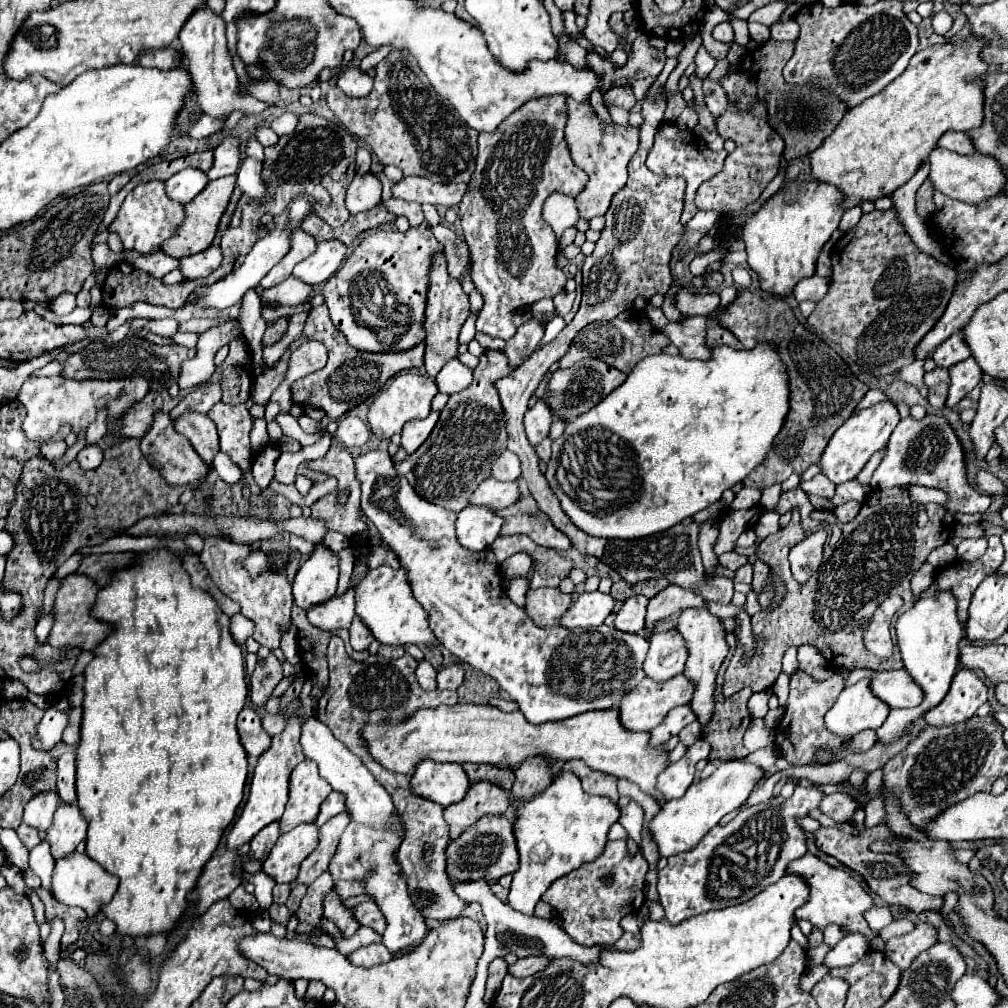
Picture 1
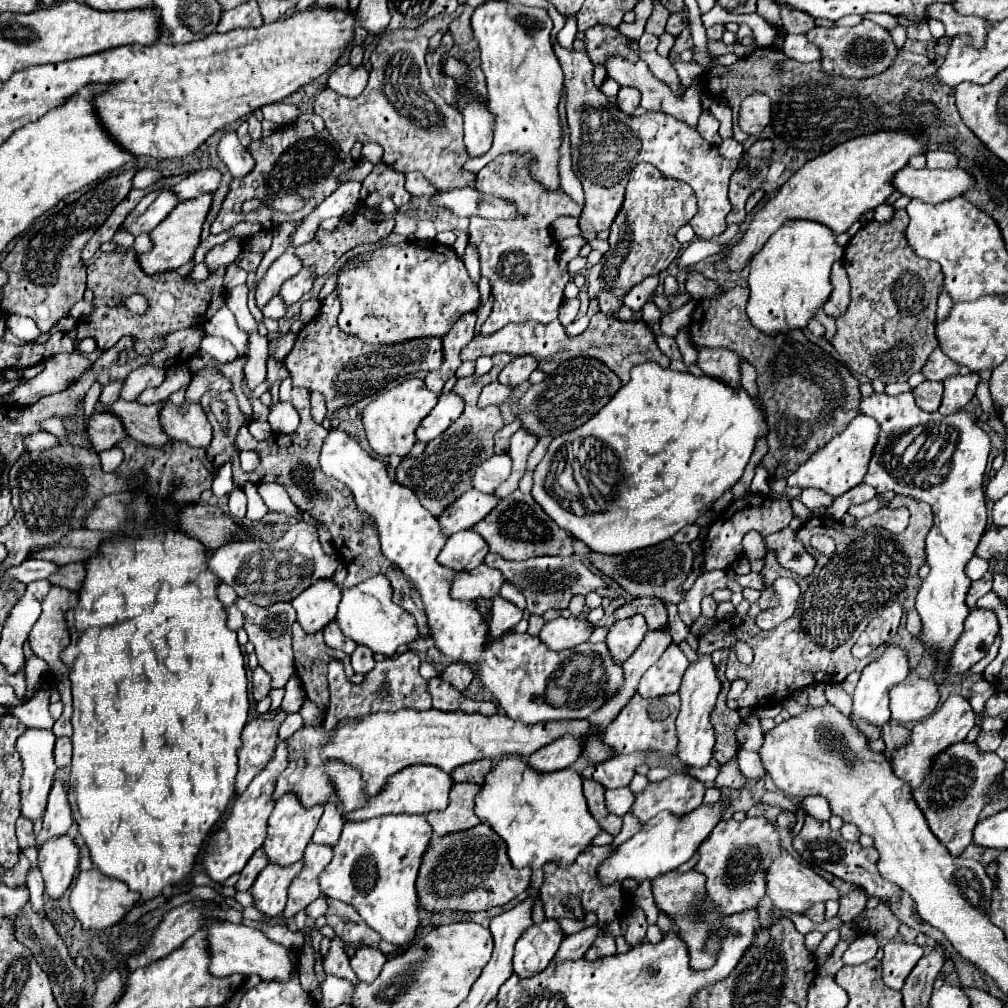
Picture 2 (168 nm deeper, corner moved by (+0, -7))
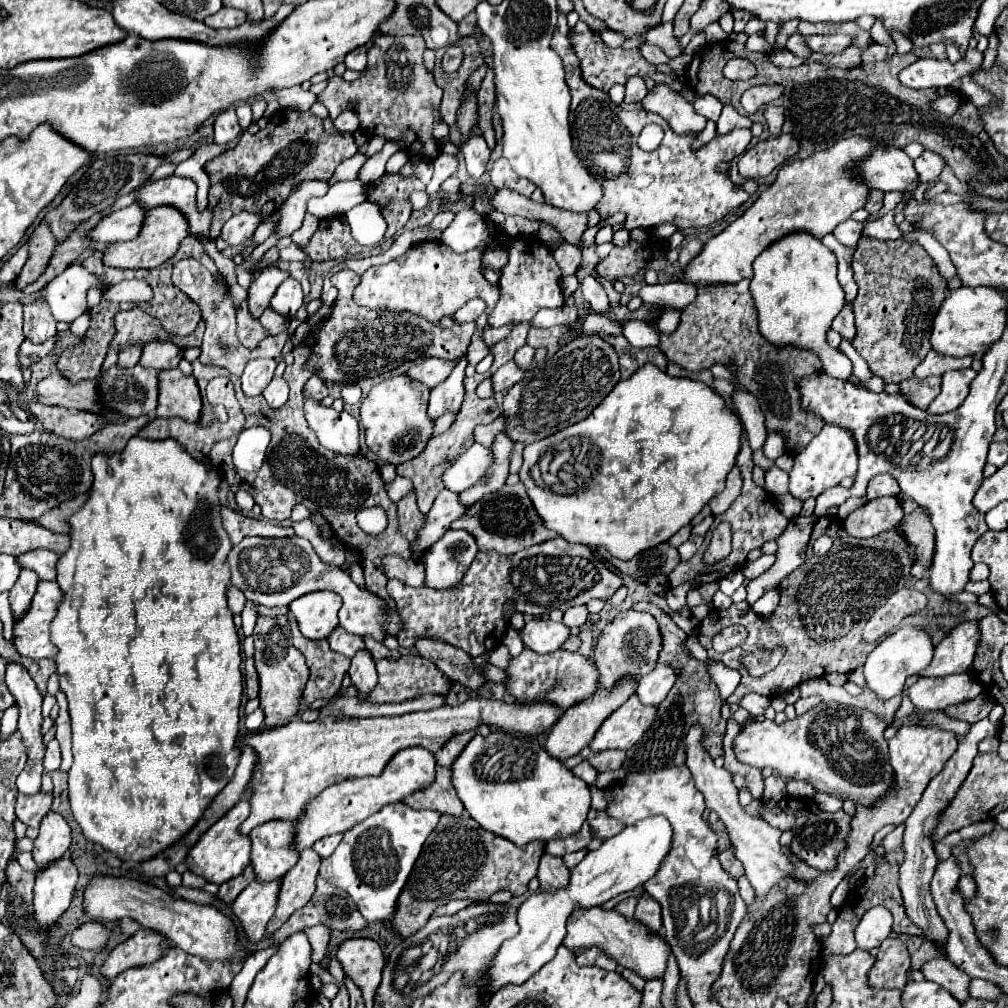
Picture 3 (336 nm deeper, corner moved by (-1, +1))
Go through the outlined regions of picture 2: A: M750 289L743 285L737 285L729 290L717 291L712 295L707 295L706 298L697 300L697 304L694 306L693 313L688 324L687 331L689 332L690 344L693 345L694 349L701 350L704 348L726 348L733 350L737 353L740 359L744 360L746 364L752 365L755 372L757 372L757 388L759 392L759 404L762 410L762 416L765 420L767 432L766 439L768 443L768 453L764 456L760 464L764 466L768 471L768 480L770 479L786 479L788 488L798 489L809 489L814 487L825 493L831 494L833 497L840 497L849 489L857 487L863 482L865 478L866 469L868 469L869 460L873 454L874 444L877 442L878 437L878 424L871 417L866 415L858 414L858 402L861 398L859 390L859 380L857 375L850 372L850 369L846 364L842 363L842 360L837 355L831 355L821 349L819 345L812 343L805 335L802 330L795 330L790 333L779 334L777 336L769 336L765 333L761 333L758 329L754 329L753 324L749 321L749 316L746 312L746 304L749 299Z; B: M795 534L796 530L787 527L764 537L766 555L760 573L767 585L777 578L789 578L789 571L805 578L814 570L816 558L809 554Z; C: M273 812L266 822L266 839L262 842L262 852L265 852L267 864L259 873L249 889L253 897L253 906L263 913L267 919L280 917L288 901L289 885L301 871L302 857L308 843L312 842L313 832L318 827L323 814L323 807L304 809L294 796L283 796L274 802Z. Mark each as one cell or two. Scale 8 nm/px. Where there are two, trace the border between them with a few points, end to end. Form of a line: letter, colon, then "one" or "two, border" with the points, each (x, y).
A: two, border (858, 414), (821, 445), (786, 478)
B: two, border (766, 552), (771, 551), (775, 560), (789, 570)
C: two, border (301, 861), (297, 860), (283, 867), (267, 863)

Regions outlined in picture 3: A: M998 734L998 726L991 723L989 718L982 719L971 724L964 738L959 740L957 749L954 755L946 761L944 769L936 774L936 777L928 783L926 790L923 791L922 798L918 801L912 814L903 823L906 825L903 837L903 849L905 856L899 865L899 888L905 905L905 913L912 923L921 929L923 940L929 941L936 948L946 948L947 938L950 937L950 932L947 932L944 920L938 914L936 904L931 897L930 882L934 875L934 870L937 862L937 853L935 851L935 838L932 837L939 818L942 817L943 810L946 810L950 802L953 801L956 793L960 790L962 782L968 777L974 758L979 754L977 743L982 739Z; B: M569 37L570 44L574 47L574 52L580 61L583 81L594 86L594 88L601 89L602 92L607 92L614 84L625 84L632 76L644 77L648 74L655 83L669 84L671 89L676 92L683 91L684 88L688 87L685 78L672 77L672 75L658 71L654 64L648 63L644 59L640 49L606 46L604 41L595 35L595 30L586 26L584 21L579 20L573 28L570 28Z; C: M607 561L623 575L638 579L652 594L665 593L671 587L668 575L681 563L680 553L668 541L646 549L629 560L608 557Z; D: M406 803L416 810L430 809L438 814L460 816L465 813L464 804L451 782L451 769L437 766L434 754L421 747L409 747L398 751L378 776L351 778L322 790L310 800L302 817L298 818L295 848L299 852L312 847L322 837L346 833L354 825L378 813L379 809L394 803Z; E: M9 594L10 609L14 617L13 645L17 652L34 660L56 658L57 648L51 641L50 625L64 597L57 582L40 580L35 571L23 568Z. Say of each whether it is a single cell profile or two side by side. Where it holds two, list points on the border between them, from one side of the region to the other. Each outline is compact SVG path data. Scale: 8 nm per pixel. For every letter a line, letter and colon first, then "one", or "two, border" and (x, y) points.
A: one
B: one
C: one
D: two, border (437, 766), (431, 783), (412, 792), (403, 801)
E: two, border (40, 580), (36, 585), (29, 607), (14, 623)

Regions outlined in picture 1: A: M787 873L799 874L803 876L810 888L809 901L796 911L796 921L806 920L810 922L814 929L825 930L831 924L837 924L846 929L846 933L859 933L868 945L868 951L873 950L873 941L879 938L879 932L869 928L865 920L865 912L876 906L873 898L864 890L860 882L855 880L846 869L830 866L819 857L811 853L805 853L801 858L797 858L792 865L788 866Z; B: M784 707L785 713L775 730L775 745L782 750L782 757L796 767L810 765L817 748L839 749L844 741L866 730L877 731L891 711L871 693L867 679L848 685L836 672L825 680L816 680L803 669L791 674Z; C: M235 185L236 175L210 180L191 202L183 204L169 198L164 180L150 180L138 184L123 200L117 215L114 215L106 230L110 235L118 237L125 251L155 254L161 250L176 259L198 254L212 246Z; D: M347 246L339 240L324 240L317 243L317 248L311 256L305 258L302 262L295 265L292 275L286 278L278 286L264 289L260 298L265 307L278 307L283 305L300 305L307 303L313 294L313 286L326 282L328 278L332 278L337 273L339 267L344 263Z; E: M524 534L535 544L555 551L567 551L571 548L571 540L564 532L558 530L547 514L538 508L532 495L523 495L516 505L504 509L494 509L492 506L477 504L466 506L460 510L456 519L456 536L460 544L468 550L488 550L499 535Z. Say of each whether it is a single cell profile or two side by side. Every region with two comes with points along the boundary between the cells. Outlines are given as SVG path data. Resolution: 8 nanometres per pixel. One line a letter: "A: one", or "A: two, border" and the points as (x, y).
A: one
B: two, border (846, 683), (823, 716), (825, 728), (843, 741)
C: two, border (184, 204), (185, 216), (179, 229), (160, 247), (161, 249)
D: two, border (291, 275), (306, 281), (312, 286)
E: two, border (497, 510), (504, 519), (504, 523), (500, 528), (500, 534)

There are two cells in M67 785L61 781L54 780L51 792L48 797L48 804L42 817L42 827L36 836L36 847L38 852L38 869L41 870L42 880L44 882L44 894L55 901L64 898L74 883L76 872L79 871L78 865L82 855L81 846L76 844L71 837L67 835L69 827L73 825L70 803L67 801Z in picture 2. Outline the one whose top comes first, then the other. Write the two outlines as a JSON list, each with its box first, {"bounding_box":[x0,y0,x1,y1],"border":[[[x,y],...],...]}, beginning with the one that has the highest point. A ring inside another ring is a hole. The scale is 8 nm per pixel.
[{"bounding_box":[36,780,73,848],"border":[[[54,780],[48,797],[48,804],[42,817],[42,827],[36,836],[36,847],[40,848],[50,840],[65,836],[69,827],[73,825],[70,803],[67,801],[67,785]]]},{"bounding_box":[38,834,81,901],"border":[[[67,834],[39,848],[38,869],[44,882],[44,894],[58,901],[69,893],[79,871],[81,855],[81,846]]]}]

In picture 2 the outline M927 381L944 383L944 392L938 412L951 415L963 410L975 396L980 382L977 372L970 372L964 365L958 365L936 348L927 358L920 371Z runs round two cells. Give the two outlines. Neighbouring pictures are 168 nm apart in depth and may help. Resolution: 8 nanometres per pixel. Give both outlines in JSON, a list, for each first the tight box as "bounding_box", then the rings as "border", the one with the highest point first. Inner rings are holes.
[{"bounding_box":[920,348,970,382],"border":[[[936,348],[929,355],[920,372],[923,373],[922,375],[927,381],[942,382],[954,375],[967,375],[970,370],[964,365],[958,365],[950,357],[946,357],[940,348]]]},{"bounding_box":[938,372,980,416],"border":[[[970,372],[967,375],[948,377],[942,382],[944,392],[938,412],[947,416],[962,411],[974,398],[980,379],[977,372]]]}]

